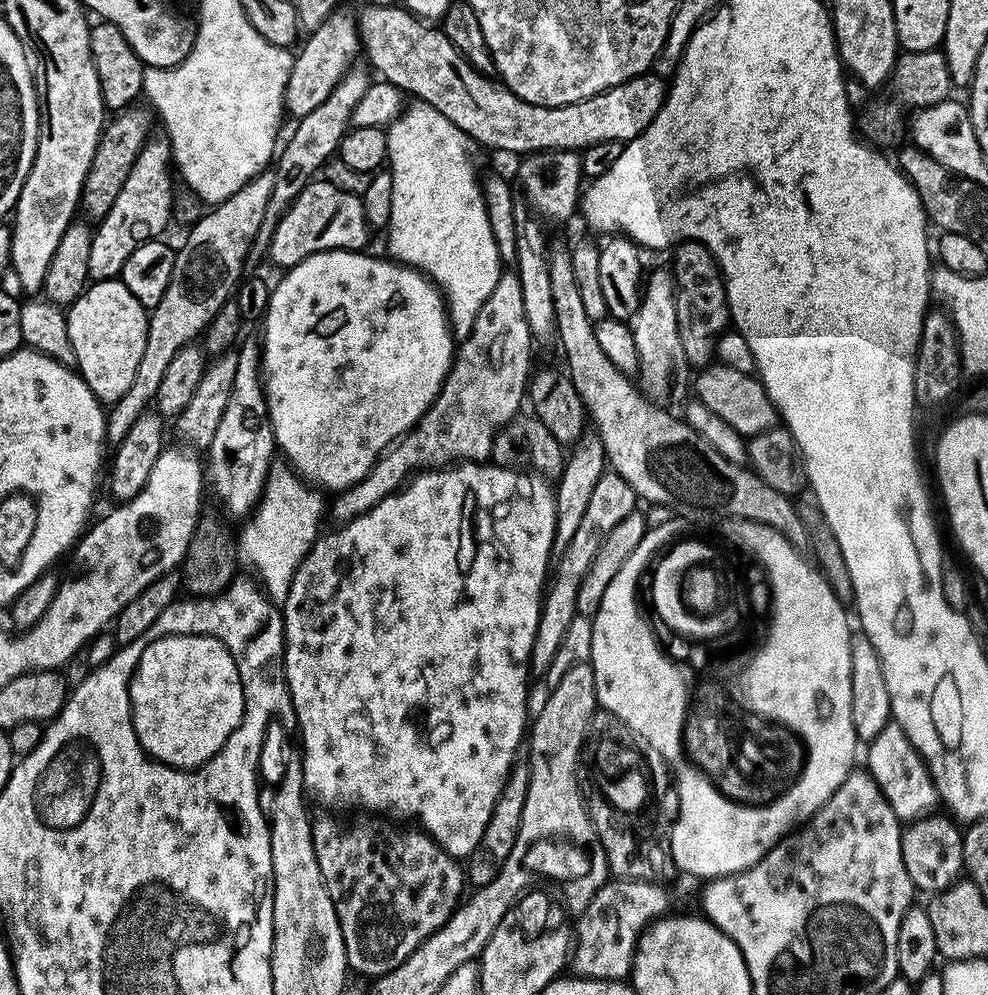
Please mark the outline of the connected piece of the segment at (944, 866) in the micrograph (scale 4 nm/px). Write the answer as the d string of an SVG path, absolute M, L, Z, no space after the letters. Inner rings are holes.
M929 814L913 820L900 833L902 862L913 889L935 894L955 884L964 868L964 837L961 829L947 815Z

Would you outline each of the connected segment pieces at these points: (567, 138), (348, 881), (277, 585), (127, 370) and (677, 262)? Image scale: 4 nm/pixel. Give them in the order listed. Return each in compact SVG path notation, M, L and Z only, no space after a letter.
M368 4L361 10L360 16L358 15L358 31L360 34L360 43L362 45L363 55L368 55L368 60L381 72L383 79L387 83L392 84L396 88L399 88L401 93L407 94L409 97L417 100L424 100L430 106L434 106L434 110L438 110L438 114L442 114L451 122L452 125L459 132L464 133L468 137L469 141L481 144L484 148L497 148L500 152L520 152L519 154L543 154L546 152L571 152L575 153L577 150L583 150L588 147L593 147L598 143L610 143L612 141L627 142L634 139L638 134L642 134L646 130L646 126L650 126L650 122L658 114L658 110L664 105L664 97L666 95L666 84L659 75L645 74L642 76L635 76L632 80L622 82L618 86L613 88L607 88L604 92L599 92L597 96L591 96L585 100L579 100L578 102L570 102L566 106L554 106L553 108L547 108L546 106L538 106L537 104L531 104L526 102L522 98L518 98L510 91L509 88L505 88L503 83L497 82L495 79L489 78L487 75L481 74L456 51L456 48L449 42L448 37L444 35L443 31L434 29L435 27L429 26L427 23L421 22L417 17L413 16L407 8L403 6L397 6L395 8L392 4Z
M356 820L349 826L348 832L342 833L341 836L332 836L327 840L324 837L323 826L318 824L318 822L312 824L312 839L315 841L318 866L324 879L325 888L333 900L333 906L336 907L337 920L340 923L342 938L345 942L345 954L348 956L348 966L353 973L355 971L361 972L364 976L375 978L377 976L384 976L390 970L394 970L424 939L442 927L452 917L452 913L456 911L461 903L462 895L460 896L460 891L466 888L465 869L461 865L459 868L456 865L459 864L457 857L449 856L427 832L417 830L415 827L412 828L395 832L392 828L380 829L372 820Z
M287 467L284 468L268 472L259 503L250 518L243 521L240 544L238 540L234 548L239 563L241 560L250 571L256 572L255 579L262 585L264 595L276 606L286 602L290 582L321 531L320 514L326 510L326 500L324 504L320 497L323 495L305 486Z
M119 280L89 283L73 304L67 305L68 338L75 371L86 382L96 399L111 406L121 400L134 380L138 362L144 353L149 313Z
M681 242L675 245L677 256L672 260L674 273L675 301L677 308L677 334L681 338L683 359L704 366L709 363L708 355L714 352L718 337L729 327L730 317L724 298L724 281L715 260L699 242Z

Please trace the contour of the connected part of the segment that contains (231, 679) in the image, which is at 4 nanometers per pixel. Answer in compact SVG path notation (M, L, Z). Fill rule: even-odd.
M170 634L152 640L145 643L138 666L129 677L130 723L151 759L177 770L195 769L217 753L243 718L245 698L238 668L226 646L208 634Z

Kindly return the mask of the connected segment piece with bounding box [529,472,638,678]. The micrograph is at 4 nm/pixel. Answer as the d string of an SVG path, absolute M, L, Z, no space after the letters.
M615 472L604 473L598 483L595 484L590 498L587 500L586 511L574 532L574 536L559 553L560 558L557 564L555 561L552 572L554 578L552 580L551 577L546 593L542 598L539 625L536 627L535 642L532 644L529 656L529 671L533 677L538 676L540 678L545 675L571 620L577 613L576 600L577 594L580 592L580 584L602 546L603 534L611 532L621 521L633 515L635 511L633 508L636 503L638 503L638 497L631 484L627 484Z

